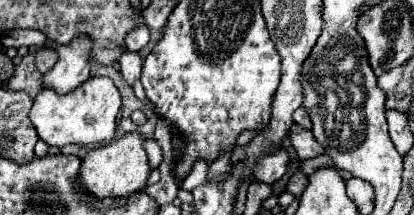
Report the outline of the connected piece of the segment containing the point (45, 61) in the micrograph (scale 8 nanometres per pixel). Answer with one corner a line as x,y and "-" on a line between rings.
41,49
41,51
37,51
35,63
37,63
37,69
39,69
41,73
47,73
47,71
51,71
53,65
57,63
57,53
55,53
53,49

